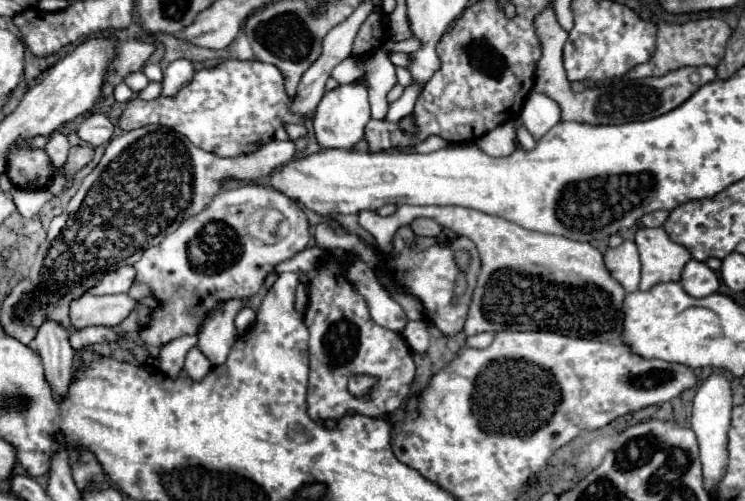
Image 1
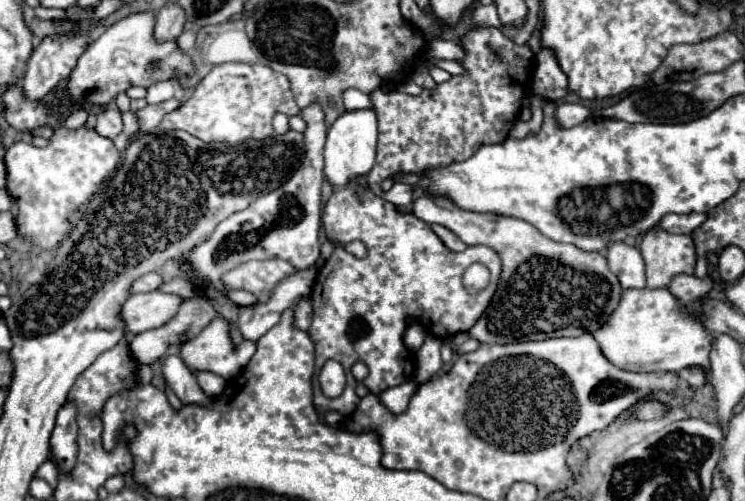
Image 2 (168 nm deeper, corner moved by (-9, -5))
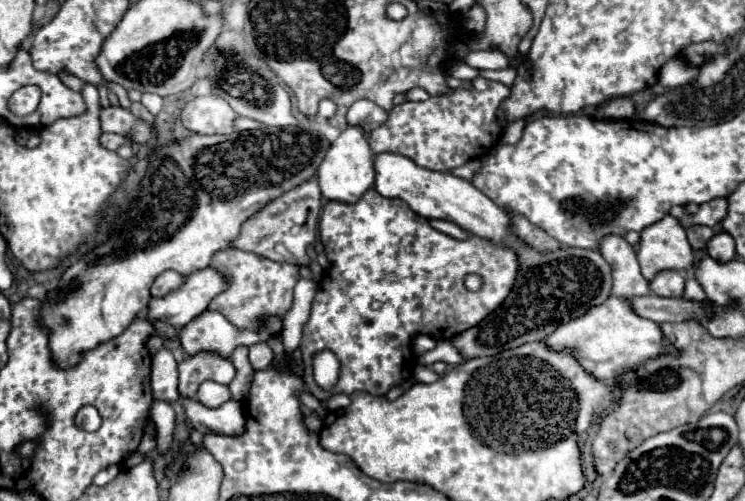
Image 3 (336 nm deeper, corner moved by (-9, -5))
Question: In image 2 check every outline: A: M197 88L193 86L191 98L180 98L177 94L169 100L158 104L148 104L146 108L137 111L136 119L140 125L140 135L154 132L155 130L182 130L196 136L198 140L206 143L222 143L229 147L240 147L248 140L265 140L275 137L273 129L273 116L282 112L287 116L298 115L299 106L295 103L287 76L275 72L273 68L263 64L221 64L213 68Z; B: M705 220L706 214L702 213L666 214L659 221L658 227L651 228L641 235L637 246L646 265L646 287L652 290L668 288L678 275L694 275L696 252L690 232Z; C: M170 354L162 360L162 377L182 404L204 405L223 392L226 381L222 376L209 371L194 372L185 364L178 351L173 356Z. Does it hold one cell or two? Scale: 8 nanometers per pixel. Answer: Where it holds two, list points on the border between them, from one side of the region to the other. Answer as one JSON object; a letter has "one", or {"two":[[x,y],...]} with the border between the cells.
{"A":{"two":[[183,99],[178,107],[169,111],[160,120],[159,129]]},"B":{"two":[[658,227],[671,233],[689,235]]},"C":{"two":[[195,372],[198,386],[210,398]]}}

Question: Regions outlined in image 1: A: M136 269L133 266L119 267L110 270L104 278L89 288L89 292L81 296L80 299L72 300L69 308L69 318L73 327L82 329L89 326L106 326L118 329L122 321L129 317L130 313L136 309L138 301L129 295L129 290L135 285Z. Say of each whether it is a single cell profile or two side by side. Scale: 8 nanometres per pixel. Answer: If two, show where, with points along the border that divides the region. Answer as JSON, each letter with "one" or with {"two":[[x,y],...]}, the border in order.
{"A":{"two":[[89,292],[93,294],[125,292],[128,294]]}}

